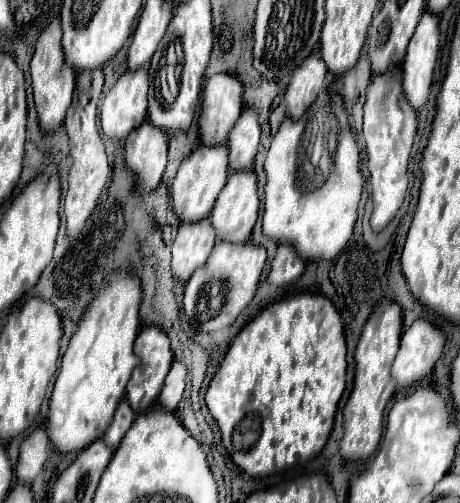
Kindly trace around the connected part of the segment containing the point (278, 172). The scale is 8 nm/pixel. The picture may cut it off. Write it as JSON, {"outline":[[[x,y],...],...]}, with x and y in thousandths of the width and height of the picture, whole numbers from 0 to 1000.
{"outline":[[[726,195],[726,211],[735,207],[735,239],[739,239],[739,266],[735,266],[735,298],[726,310],[726,338],[704,362],[696,378],[683,382],[652,382],[639,370],[639,330],[643,330],[643,302],[652,286],[657,239],[639,243],[622,235],[596,270],[574,334],[583,346],[583,362],[574,374],[574,433],[570,457],[583,473],[613,481],[630,481],[657,505],[661,517],[722,517],[730,513],[743,493],[757,485],[774,433],[778,433],[778,402],[787,390],[787,346],[783,346],[783,302],[778,286],[770,282],[770,266],[761,258],[752,223],[739,207],[739,195]]]}

